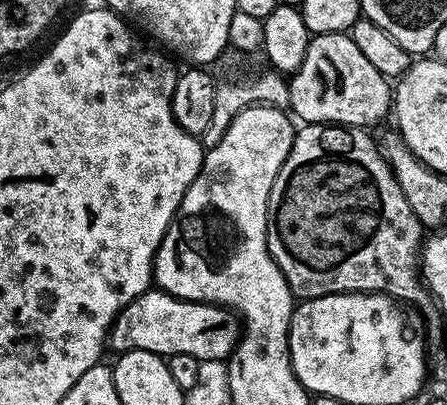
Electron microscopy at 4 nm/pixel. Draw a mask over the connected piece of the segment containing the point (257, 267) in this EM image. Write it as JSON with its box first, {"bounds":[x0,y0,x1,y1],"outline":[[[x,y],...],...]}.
{"bounds":[153,104,295,374],"outline":[[[258,104],[241,110],[231,120],[219,144],[205,150],[201,170],[187,188],[153,258],[156,289],[188,302],[212,302],[239,315],[243,323],[243,346],[253,350],[253,370],[257,374],[277,374],[286,369],[289,321],[295,309],[291,288],[267,248],[267,204],[271,184],[275,184],[283,160],[287,160],[287,152],[291,152],[295,133],[292,121],[294,119],[277,106]]]}

